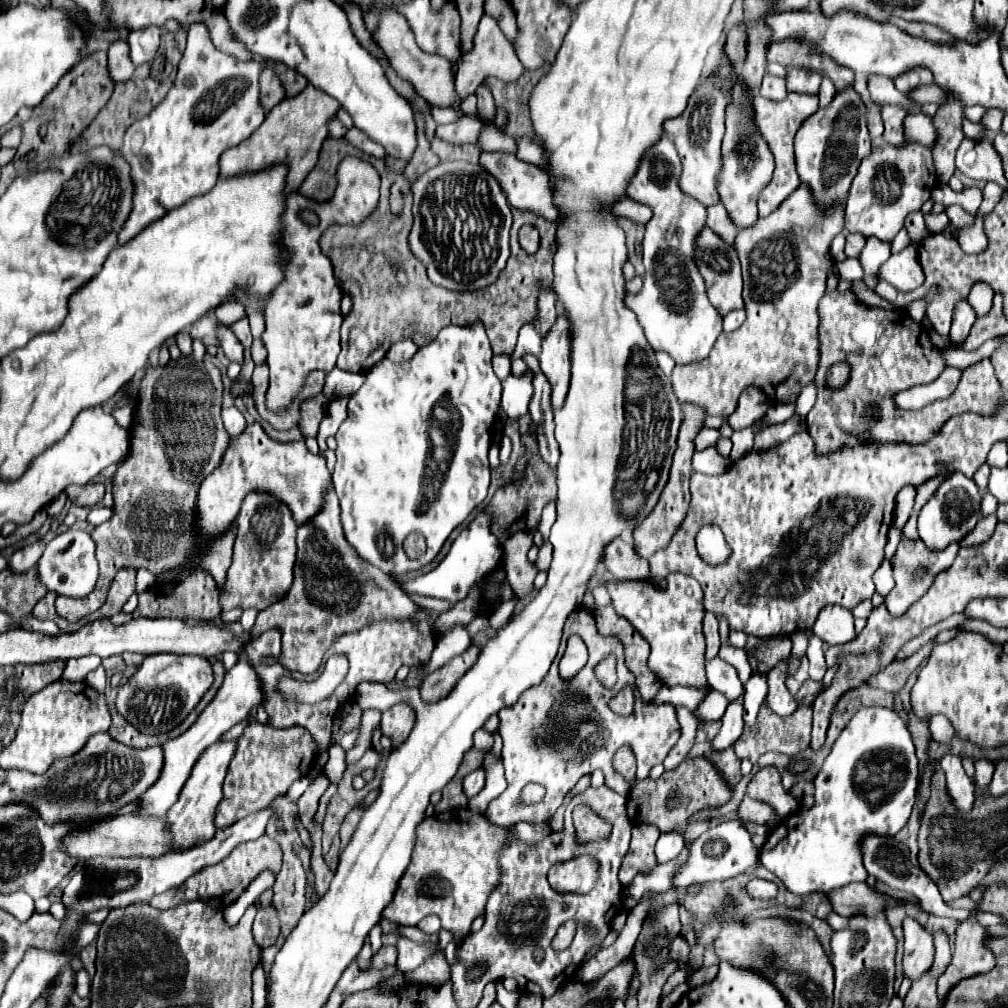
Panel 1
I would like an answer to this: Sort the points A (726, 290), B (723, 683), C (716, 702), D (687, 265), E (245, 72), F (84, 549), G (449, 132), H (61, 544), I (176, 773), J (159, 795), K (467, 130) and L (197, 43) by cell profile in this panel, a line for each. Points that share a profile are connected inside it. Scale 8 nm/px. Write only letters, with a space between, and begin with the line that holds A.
A
B
C
D
E L
F H
G K
I J

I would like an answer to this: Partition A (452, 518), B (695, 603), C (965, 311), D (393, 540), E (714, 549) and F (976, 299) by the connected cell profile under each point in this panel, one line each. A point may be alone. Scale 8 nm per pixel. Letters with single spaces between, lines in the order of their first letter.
A D
B
C
E
F

